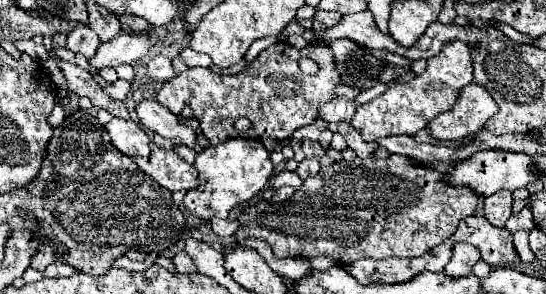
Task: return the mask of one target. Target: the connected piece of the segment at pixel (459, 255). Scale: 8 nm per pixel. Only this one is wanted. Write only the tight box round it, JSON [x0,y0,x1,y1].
[445,242,479,278]

